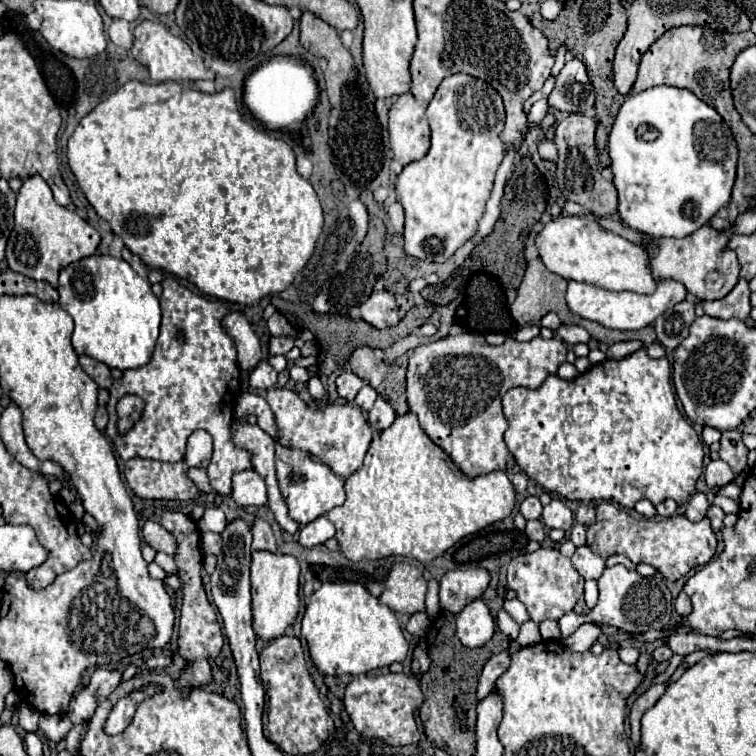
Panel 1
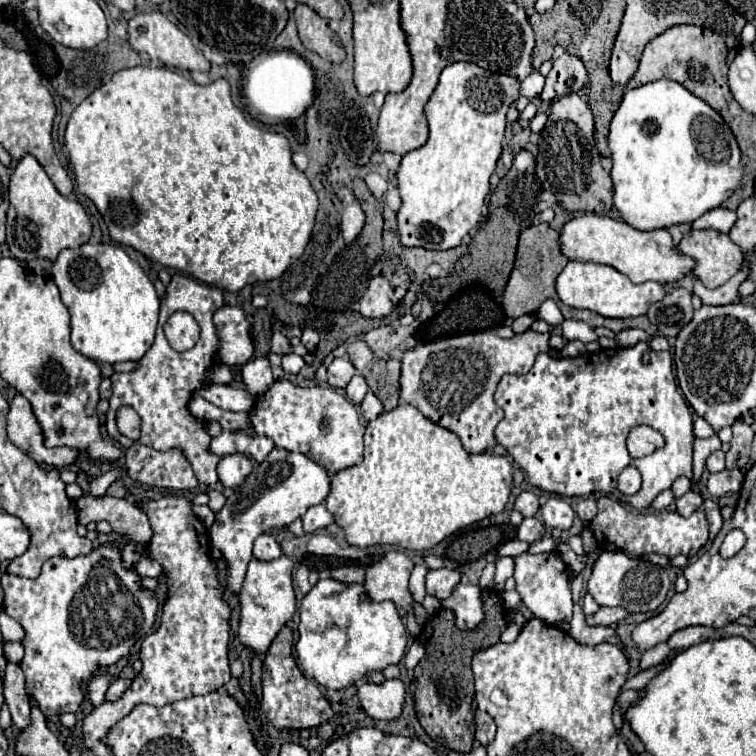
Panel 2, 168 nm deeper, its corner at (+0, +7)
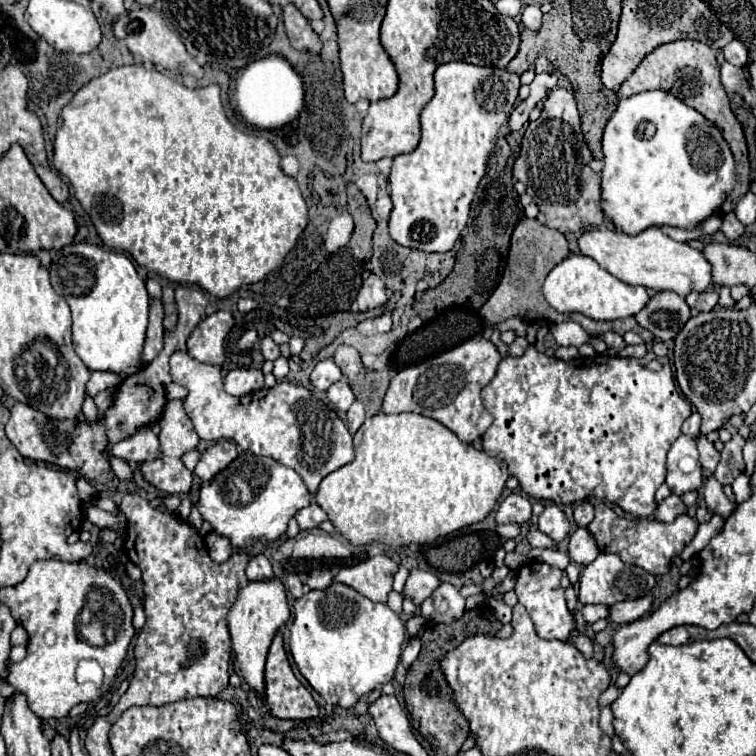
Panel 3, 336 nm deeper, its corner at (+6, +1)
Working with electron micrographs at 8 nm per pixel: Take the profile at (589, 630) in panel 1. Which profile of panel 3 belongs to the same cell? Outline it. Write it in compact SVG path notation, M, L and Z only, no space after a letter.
M652 595L638 597L638 599L632 599L632 601L616 603L616 605L612 605L612 609L610 609L608 621L614 621L614 623L620 623L620 625L632 623L632 621L644 617L646 613L650 613L652 603L654 603L654 597L652 597Z

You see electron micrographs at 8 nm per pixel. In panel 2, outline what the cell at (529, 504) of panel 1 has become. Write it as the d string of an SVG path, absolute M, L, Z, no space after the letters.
M522 491L516 501L514 501L514 509L520 511L524 517L532 517L538 513L540 503L538 503L538 495L532 491Z

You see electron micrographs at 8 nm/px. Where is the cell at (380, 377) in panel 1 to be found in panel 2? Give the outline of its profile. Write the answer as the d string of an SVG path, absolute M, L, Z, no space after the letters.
M356 339L348 345L348 357L352 365L366 377L370 391L380 397L386 411L396 409L400 397L400 361L376 357L362 339Z

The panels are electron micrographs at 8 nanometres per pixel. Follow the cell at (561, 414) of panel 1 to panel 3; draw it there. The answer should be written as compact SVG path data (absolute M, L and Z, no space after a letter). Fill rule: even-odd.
M528 345L522 357L504 357L498 363L496 377L482 389L482 403L494 417L482 435L482 449L508 463L508 471L520 481L524 493L562 505L586 497L606 499L634 517L654 513L654 493L666 477L666 453L678 439L682 421L692 413L692 405L676 387L668 357L656 357L648 351L644 359L596 355L594 359L578 357L564 363L546 357L534 345ZM652 359L660 359L660 371L646 367Z

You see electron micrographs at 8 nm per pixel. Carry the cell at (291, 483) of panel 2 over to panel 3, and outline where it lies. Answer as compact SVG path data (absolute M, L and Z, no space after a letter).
M242 451L226 469L214 475L212 481L202 483L196 501L202 519L208 521L216 533L228 537L234 549L242 549L250 539L258 537L266 537L268 541L278 539L296 511L308 505L310 493L294 469L284 467L272 457L258 457L248 451Z

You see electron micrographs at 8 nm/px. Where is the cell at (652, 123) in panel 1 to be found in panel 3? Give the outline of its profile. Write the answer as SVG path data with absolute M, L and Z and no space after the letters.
M644 91L644 93L636 93L628 99L622 99L614 111L614 115L610 117L606 129L604 129L602 137L602 150L604 169L602 169L602 211L604 215L624 233L628 235L636 235L638 231L644 231L648 227L660 227L660 225L672 225L672 227L682 227L682 229L694 229L698 223L706 221L708 217L720 213L720 205L724 203L724 199L730 195L732 187L734 187L734 159L730 153L728 143L724 141L722 133L704 117L700 115L696 109L684 105L680 99L676 99L674 95L666 93L666 91Z

